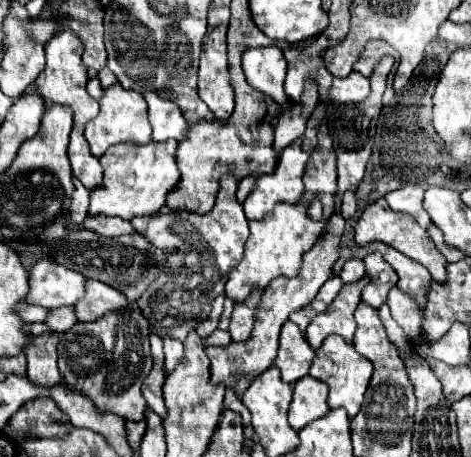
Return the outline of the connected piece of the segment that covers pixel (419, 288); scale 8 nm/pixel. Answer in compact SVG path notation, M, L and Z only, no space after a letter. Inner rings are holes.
M374 241L374 243L370 243L368 247L370 247L370 251L380 251L380 253L384 255L384 259L396 269L396 273L398 273L398 277L400 277L398 287L400 287L404 293L408 293L410 297L414 297L414 301L418 303L418 307L424 309L424 307L426 307L426 295L428 295L426 291L428 291L430 285L432 285L432 275L430 275L430 271L428 271L424 265L420 265L418 261L406 257L404 253L392 249L392 247L386 245L386 243Z

